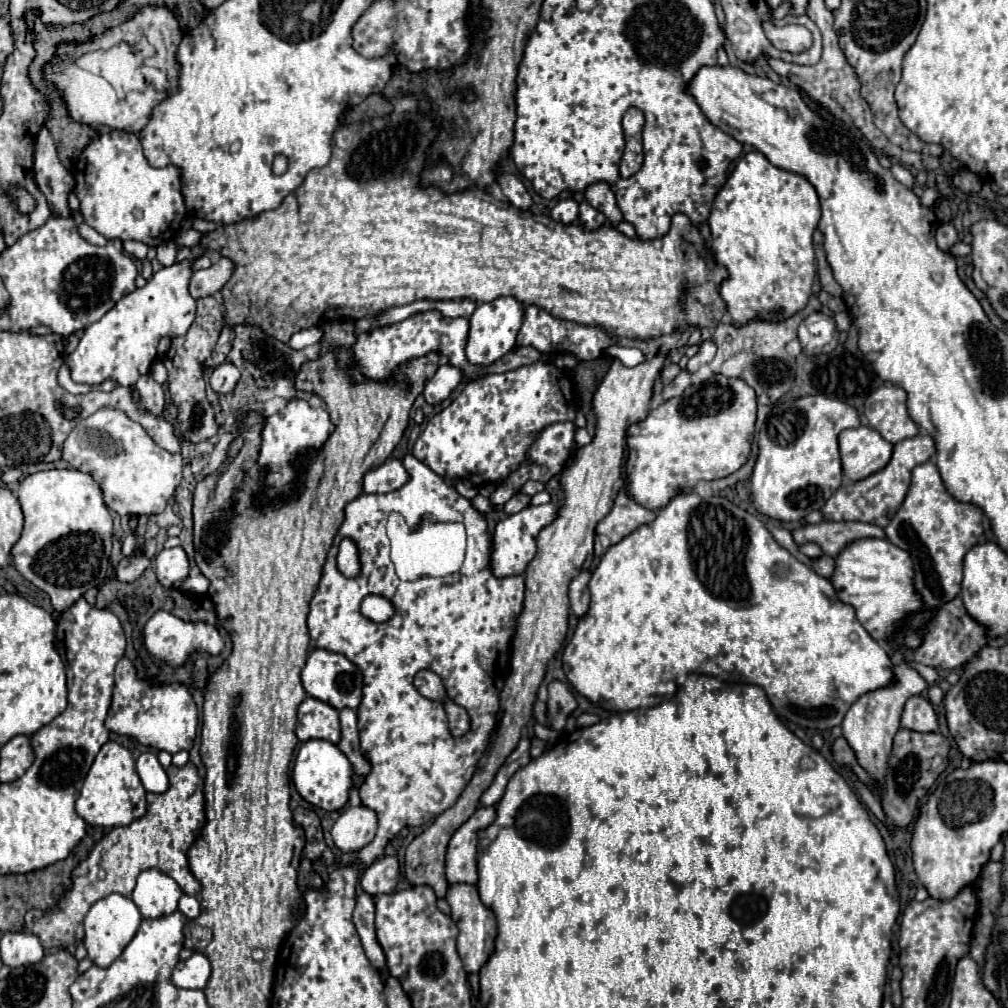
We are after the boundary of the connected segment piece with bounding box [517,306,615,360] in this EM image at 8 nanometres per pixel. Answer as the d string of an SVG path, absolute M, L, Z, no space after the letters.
M537 306L525 308L523 326L521 326L519 336L517 336L517 346L531 346L531 348L539 350L541 354L567 354L567 352L571 352L579 360L595 360L611 344L615 344L615 342L601 328L579 326L575 322L569 322L569 320L559 320L559 318L551 316L549 312L539 310Z

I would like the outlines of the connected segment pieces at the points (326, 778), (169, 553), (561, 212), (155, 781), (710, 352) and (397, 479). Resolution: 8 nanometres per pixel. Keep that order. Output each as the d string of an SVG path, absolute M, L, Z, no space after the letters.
M307 740L301 744L295 766L293 766L293 782L297 792L313 806L319 806L323 810L339 810L349 800L349 788L351 788L353 768L349 758L339 750L337 744L331 744L327 740Z
M177 546L177 548L169 548L169 550L165 548L163 552L159 552L155 558L155 572L161 586L179 590L183 580L189 574L189 558L185 550Z
M573 198L567 200L559 200L553 210L551 210L551 218L553 220L563 220L563 224L571 224L579 218L579 204Z
M143 752L137 758L137 774L147 792L165 792L167 790L167 784L169 784L167 774L153 752Z
M713 338L707 340L707 342L701 342L699 352L697 352L693 358L689 358L687 370L689 370L689 372L695 372L701 364L709 364L709 362L713 360L715 352L717 352L717 346L715 346L715 340L713 340Z
M387 460L379 468L369 470L363 480L363 492L367 494L381 494L399 490L407 482L407 470L403 468L401 460Z

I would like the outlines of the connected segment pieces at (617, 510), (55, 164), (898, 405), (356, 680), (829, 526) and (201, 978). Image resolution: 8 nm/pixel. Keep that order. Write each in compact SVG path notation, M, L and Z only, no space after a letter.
M625 490L619 492L611 512L599 522L597 526L597 540L595 540L595 556L603 556L605 548L599 542L599 536L607 536L611 544L617 544L625 536L629 536L639 524L649 524L655 520L655 512L639 506Z
M41 126L39 134L35 136L33 176L35 184L45 194L51 212L55 216L69 216L71 210L67 206L67 194L75 188L75 180L71 172L59 162L57 146L47 126Z
M883 384L865 400L865 416L869 426L891 444L911 438L919 432L907 414L905 400L907 392L895 384Z
M315 648L307 658L307 664L305 664L303 672L301 672L301 680L303 680L303 688L305 688L305 692L309 696L335 706L337 710L341 710L341 708L357 708L359 702L361 702L363 674L343 654L329 652L329 650L323 650L323 648Z
M821 522L821 524L807 524L793 532L793 540L797 546L805 542L817 542L827 556L839 556L843 548L855 540L863 538L883 538L885 532L875 524L863 522Z
M195 952L187 960L179 960L179 964L173 968L171 982L179 988L205 988L207 978L211 974L211 964L205 954Z

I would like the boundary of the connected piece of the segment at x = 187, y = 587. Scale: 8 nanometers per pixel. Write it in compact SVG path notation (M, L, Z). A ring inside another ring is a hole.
M199 574L199 576L189 576L189 578L185 580L185 584L183 584L183 590L189 592L189 594L207 594L207 590L209 590L209 580L207 580L203 574Z

